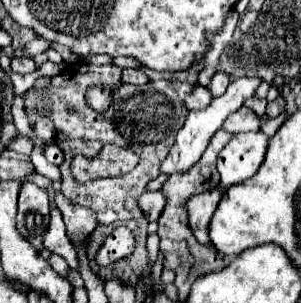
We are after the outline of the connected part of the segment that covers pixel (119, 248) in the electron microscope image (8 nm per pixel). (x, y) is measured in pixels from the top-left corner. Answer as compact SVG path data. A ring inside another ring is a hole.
M117 227L111 235L105 237L103 245L95 255L95 261L97 265L111 265L119 261L119 257L127 257L127 253L131 253L133 247L135 247L133 233L127 227Z

